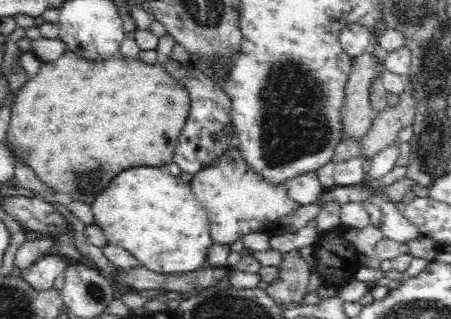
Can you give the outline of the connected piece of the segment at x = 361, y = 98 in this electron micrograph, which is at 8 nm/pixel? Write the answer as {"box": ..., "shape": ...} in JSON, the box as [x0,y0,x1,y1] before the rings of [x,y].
{"box":[341,50,385,139],"shape":[[[371,50],[352,60],[341,109],[343,139],[363,137],[370,129],[376,116],[371,106],[370,84],[385,71],[382,61]]]}

